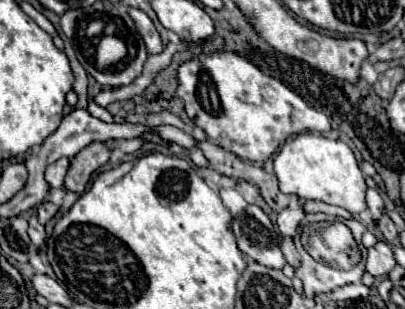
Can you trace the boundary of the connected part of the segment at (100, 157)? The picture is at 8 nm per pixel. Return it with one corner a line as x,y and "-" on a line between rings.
95,141
91,145
87,145
71,159
71,169
65,177
63,187
67,191
73,191
73,193
83,193
93,171
103,167
107,161
109,161
109,149
103,143

